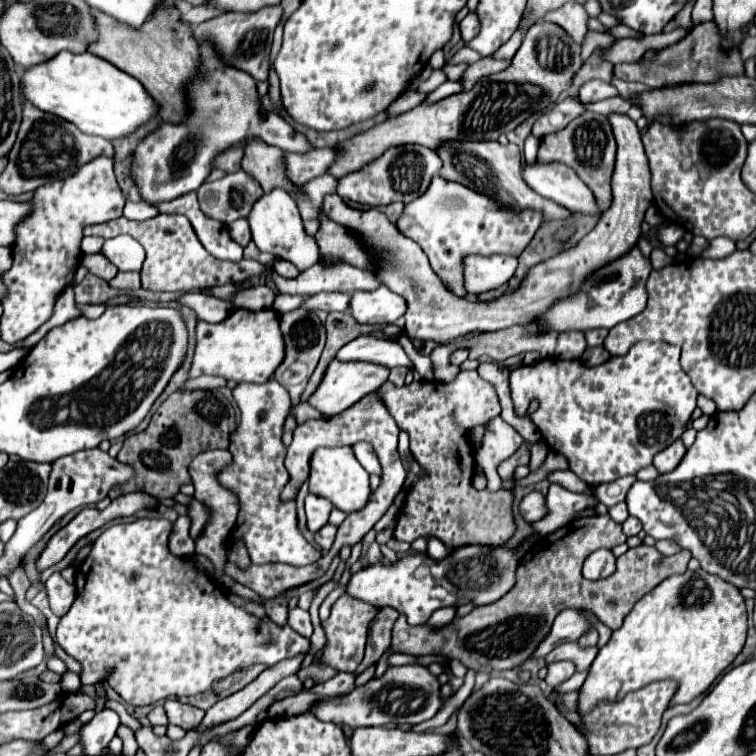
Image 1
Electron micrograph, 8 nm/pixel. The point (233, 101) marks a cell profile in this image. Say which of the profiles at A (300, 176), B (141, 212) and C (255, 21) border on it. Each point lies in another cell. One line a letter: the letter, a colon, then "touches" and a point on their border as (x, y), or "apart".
A: touches (298, 152)
B: touches (149, 204)
C: touches (228, 64)

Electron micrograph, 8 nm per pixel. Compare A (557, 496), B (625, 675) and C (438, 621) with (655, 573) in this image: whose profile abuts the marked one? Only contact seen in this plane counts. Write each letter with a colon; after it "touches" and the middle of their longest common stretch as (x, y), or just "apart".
A: touches (558, 528)
B: touches (647, 593)
C: touches (441, 627)

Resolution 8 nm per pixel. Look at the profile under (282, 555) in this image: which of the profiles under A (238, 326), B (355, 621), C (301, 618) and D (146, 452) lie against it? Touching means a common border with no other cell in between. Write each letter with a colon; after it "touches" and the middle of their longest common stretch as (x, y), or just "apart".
A: touches (255, 383)
B: apart
C: apart
D: touches (229, 436)

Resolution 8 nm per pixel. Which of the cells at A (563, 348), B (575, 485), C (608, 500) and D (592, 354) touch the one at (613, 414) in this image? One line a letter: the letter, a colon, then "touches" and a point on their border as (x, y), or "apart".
A: touches (566, 358)
B: touches (580, 479)
C: touches (615, 479)
D: touches (593, 365)

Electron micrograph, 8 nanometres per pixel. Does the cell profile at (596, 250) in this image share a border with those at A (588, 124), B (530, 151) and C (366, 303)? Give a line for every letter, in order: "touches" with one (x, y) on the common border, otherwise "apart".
A: touches (613, 165)
B: apart
C: touches (398, 295)

